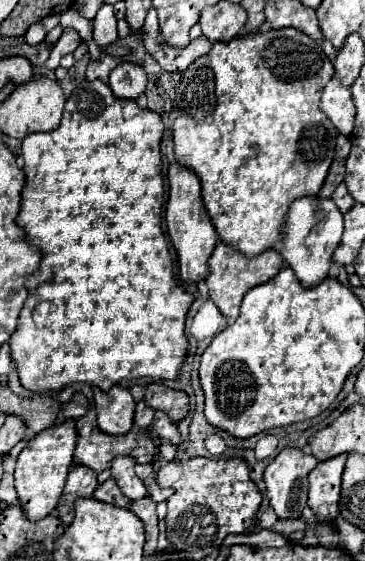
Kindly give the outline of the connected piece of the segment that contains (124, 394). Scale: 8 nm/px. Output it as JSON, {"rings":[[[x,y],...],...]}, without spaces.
{"rings":[[[113,386],[109,392],[95,388],[93,396],[97,408],[97,424],[107,434],[127,434],[133,428],[135,400],[127,388]]]}

